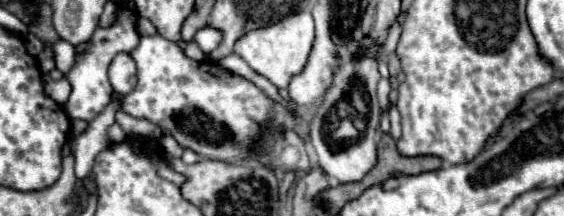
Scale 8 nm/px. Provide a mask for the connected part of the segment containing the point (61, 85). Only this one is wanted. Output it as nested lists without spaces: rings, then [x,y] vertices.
[[[42,76],[42,84],[44,84],[46,95],[54,98],[54,101],[61,105],[68,100],[68,96],[70,96],[72,90],[72,86],[68,84],[66,78],[62,78],[62,80],[50,80],[50,76]]]

